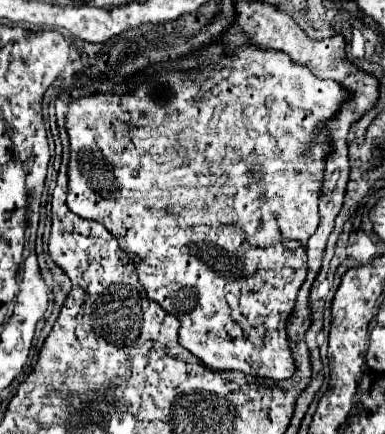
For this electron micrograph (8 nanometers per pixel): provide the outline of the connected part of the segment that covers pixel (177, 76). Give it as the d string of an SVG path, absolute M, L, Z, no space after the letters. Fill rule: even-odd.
M245 47L239 49L235 55L225 57L219 65L205 67L199 73L199 77L187 77L175 71L163 71L141 83L133 95L91 95L91 97L81 97L69 105L69 111L65 115L67 119L65 127L71 141L67 207L83 219L93 219L105 225L115 235L121 249L133 259L137 267L139 283L143 285L147 297L151 301L157 301L167 313L179 319L181 323L179 345L191 351L213 371L241 371L249 375L269 377L275 381L289 379L295 371L293 357L289 353L289 345L285 339L285 321L287 315L293 311L297 291L305 279L308 261L307 242L315 233L315 227L319 225L317 197L323 181L323 159L329 153L327 145L315 143L313 131L319 121L327 121L339 109L339 103L347 99L347 95L349 93L345 93L339 87L339 83L317 79L305 67L289 61L285 53ZM260 215L261 225L257 221ZM239 221L241 221L241 229L245 231L235 231L235 223Z

